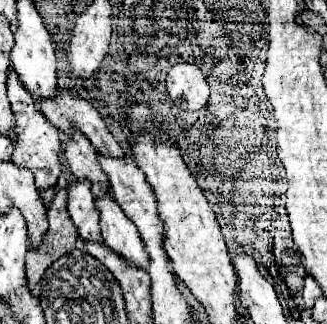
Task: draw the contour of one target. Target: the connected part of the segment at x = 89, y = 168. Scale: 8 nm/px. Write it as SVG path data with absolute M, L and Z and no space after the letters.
M71 130L71 134L63 136L63 148L73 176L91 180L91 190L95 196L105 194L109 190L109 182L97 162L97 150L91 146L91 142L87 142L79 130Z

